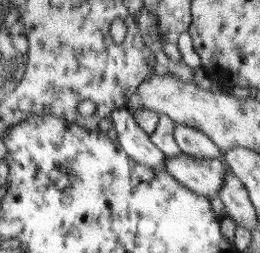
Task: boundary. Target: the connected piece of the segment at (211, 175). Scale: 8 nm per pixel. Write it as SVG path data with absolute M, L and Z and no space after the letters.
M181 153L177 157L166 157L165 171L195 194L215 198L223 189L228 168L221 157L197 158Z

